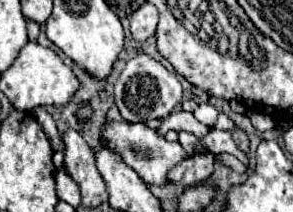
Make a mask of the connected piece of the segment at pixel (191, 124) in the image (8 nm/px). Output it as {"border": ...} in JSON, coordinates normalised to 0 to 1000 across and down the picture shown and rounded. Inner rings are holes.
{"border":[[[587,528],[573,557],[560,557],[539,604],[539,632],[567,632],[573,613],[635,613],[662,632],[676,660],[689,660],[710,632],[710,594],[683,585],[648,528]]]}

